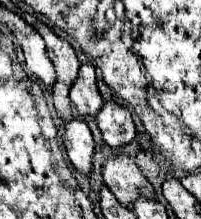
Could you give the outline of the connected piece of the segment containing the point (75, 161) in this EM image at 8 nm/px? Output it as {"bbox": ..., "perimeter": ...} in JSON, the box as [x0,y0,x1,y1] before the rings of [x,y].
{"bbox":[64,118,94,176],"perimeter":[[[74,118],[66,124],[66,134],[64,134],[64,146],[68,152],[68,158],[72,166],[88,176],[92,172],[92,162],[94,162],[94,138],[88,128],[88,124],[80,118]]]}

